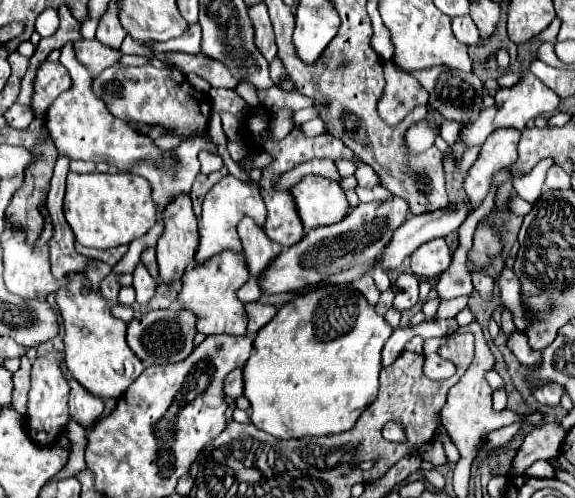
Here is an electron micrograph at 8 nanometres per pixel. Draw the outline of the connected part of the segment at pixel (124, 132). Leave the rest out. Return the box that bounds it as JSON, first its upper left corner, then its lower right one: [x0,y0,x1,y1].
[45,43,178,173]

